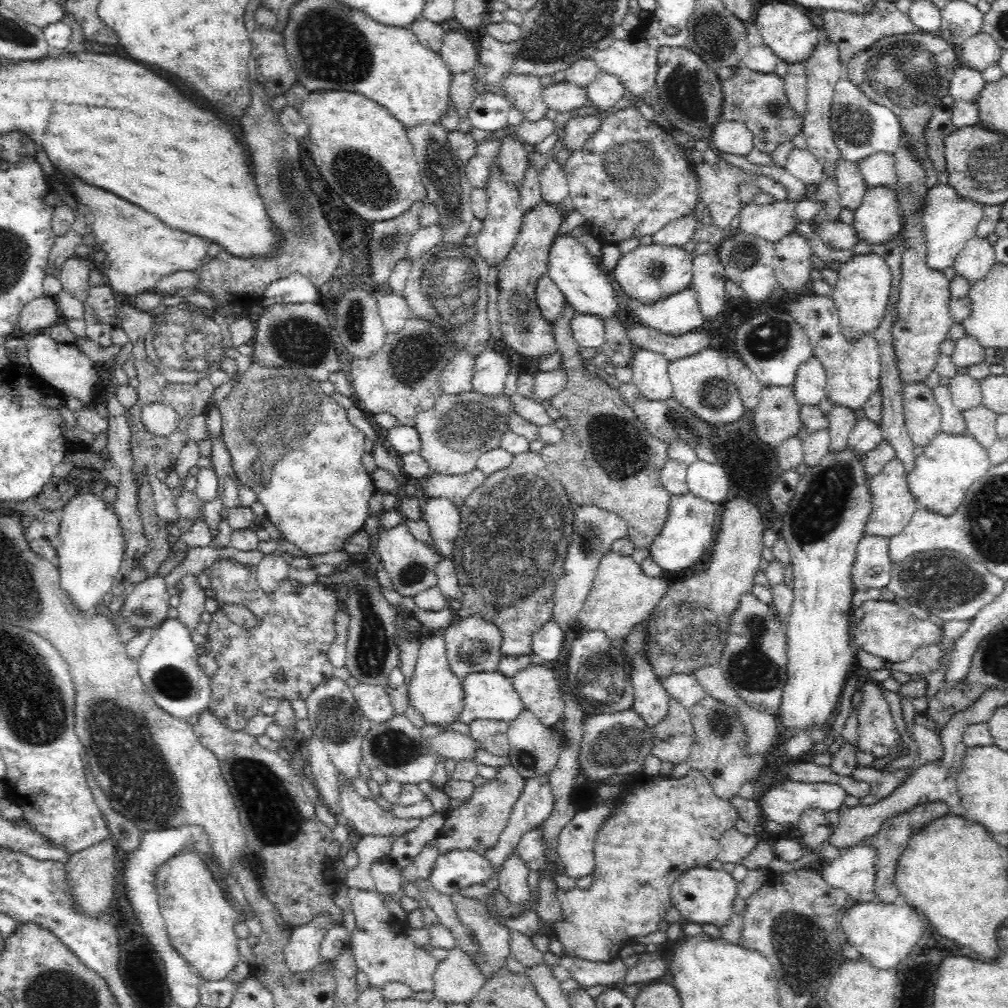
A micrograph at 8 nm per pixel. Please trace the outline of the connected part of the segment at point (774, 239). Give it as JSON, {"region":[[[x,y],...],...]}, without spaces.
{"region":[[[776,200],[766,205],[748,204],[739,212],[738,231],[758,236],[771,243],[778,243],[798,225],[793,219],[794,205],[785,200]]]}

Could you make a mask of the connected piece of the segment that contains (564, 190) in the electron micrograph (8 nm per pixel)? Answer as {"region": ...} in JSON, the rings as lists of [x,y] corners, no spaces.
{"region":[[[552,160],[548,168],[538,175],[539,191],[542,202],[552,208],[563,210],[563,203],[569,195],[569,188],[562,167]]]}

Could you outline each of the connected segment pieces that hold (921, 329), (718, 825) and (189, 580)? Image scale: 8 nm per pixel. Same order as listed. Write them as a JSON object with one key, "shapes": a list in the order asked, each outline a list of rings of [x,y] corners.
{"shapes":[[[[919,214],[908,218],[908,243],[910,248],[902,260],[902,284],[900,284],[900,302],[897,308],[893,329],[893,348],[896,369],[900,385],[926,382],[934,371],[936,360],[940,355],[938,348],[947,340],[946,336],[953,322],[949,313],[949,281],[943,273],[932,272],[925,265],[925,242],[919,225]]],[[[694,767],[689,768],[681,777],[665,779],[658,776],[650,776],[646,774],[640,774],[638,777],[634,777],[631,780],[621,781],[622,790],[620,796],[616,799],[616,811],[609,817],[609,821],[596,833],[594,840],[593,852],[595,857],[595,867],[593,874],[594,881],[586,890],[580,890],[578,888],[566,891],[559,891],[558,900],[562,909],[563,915],[562,921],[553,921],[551,928],[554,932],[553,936],[558,939],[558,942],[564,947],[564,955],[576,956],[592,962],[592,964],[612,964],[614,960],[620,958],[619,953],[625,946],[632,944],[634,938],[646,938],[650,934],[656,934],[658,932],[658,924],[665,920],[666,914],[673,910],[673,904],[671,902],[670,890],[672,884],[676,881],[678,876],[681,876],[684,872],[687,872],[689,868],[704,866],[708,861],[714,860],[718,854],[718,842],[720,838],[726,834],[726,832],[735,829],[735,825],[739,820],[739,814],[734,809],[734,805],[730,802],[724,802],[718,800],[716,795],[712,792],[707,778],[702,774],[700,769]]],[[[192,574],[185,575],[182,583],[184,583],[184,594],[180,594],[177,606],[178,617],[175,620],[190,633],[194,632],[201,622],[206,596],[200,588],[197,588],[196,577]]]]}

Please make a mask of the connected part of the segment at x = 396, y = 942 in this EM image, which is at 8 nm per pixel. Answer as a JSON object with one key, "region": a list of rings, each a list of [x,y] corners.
{"region":[[[349,888],[348,898],[351,900],[352,912],[343,910],[344,926],[350,932],[348,942],[355,951],[358,992],[362,992],[369,985],[382,989],[389,982],[407,984],[413,992],[431,991],[432,975],[439,962],[429,952],[418,950],[412,942],[402,938],[400,917],[394,916],[372,892]]]}

